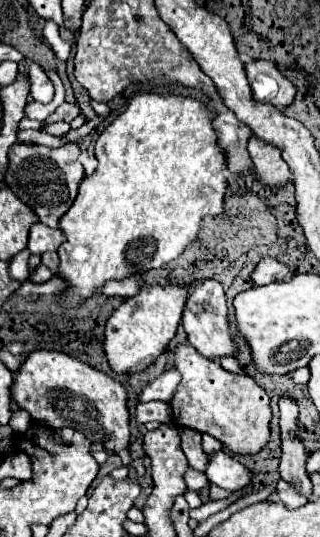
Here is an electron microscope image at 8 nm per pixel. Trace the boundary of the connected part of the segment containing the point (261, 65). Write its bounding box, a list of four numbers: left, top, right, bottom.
[245,60,297,106]

